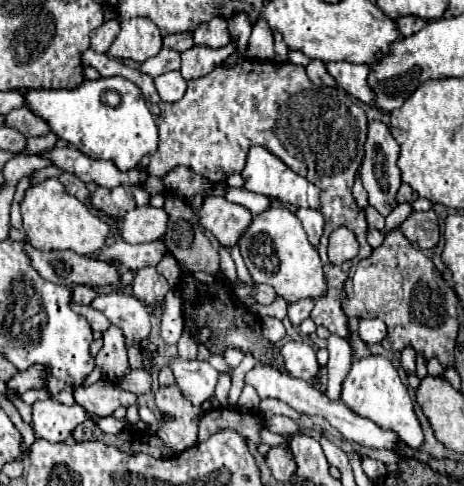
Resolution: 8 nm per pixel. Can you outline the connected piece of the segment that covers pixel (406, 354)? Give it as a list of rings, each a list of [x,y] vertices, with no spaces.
[[[407,345],[403,351],[401,351],[401,365],[407,373],[413,373],[415,371],[415,349],[411,345]]]

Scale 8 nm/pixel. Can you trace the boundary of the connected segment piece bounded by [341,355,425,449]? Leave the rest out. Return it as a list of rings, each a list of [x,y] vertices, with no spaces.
[[[369,355],[365,359],[353,361],[349,375],[343,381],[343,391],[341,391],[341,401],[355,411],[361,417],[371,419],[373,423],[377,423],[383,429],[395,431],[399,435],[399,439],[409,445],[411,449],[421,449],[423,447],[423,429],[421,423],[415,415],[411,397],[407,387],[403,385],[397,369],[393,367],[393,363],[385,357],[379,355]]]

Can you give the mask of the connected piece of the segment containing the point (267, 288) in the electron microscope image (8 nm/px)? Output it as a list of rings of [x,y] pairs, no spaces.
[[[255,285],[255,293],[253,293],[255,301],[261,305],[269,305],[275,301],[275,289],[271,285]]]

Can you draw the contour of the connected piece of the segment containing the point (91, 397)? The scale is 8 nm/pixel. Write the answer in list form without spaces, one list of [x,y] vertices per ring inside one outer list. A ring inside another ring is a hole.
[[[97,381],[93,385],[77,385],[73,387],[73,397],[75,403],[79,403],[87,413],[97,415],[97,417],[107,417],[111,415],[119,405],[133,405],[137,401],[137,397],[129,391],[119,389],[115,383],[107,383],[107,381]]]

